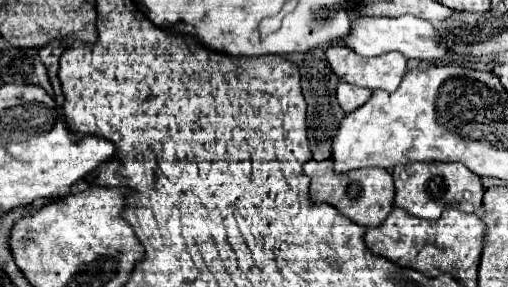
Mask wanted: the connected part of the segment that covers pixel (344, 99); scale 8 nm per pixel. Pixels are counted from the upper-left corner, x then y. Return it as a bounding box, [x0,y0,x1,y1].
[337,81,371,113]

